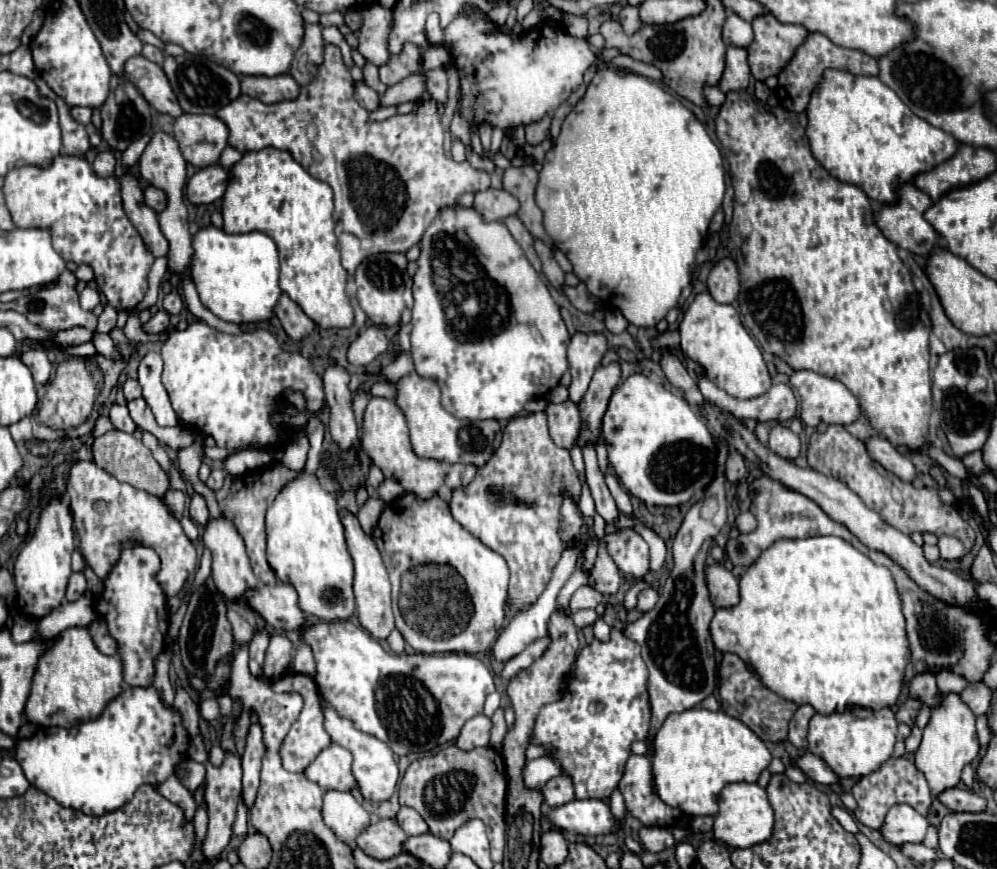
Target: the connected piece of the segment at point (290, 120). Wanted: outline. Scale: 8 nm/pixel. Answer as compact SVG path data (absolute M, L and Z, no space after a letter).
M335 45L325 47L325 61L319 67L317 77L307 87L301 87L301 95L295 101L263 105L259 99L241 95L231 101L231 105L223 107L217 117L221 117L229 127L229 145L241 153L265 147L287 151L315 179L331 185L335 197L335 221L343 227L339 241L343 243L345 237L359 239L355 253L341 253L341 265L345 267L349 279L353 277L357 265L369 255L407 253L421 241L423 229L431 225L439 209L455 205L457 197L467 191L477 193L487 189L491 181L489 173L475 169L469 161L457 163L445 153L445 129L433 99L417 101L415 111L407 115L393 115L387 121L369 121L367 109L363 109L355 99L355 81L343 65L341 53Z

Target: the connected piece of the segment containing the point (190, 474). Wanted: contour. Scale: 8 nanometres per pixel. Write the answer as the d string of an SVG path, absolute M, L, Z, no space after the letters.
M195 439L191 447L187 449L179 449L177 451L177 459L179 459L179 467L183 471L183 477L193 485L193 489L203 495L207 499L207 507L209 507L209 517L211 519L219 519L221 517L221 509L219 509L219 503L215 501L215 495L211 489L207 489L203 485L203 481L199 481L197 477L197 471L203 463L203 439Z

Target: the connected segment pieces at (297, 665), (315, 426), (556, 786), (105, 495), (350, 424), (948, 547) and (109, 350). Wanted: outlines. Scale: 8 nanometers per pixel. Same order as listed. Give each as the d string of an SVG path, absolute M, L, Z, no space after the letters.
M299 645L297 651L295 651L295 659L293 659L293 669L297 673L303 673L303 675L309 675L313 677L315 675L315 661L313 661L313 653L309 649L309 645Z
M287 391L285 403L293 405L309 419L305 427L310 443L309 459L303 471L279 491L273 505L267 509L267 561L279 581L289 583L297 589L299 607L307 615L315 615L323 621L343 621L349 619L355 611L355 597L351 587L353 561L347 551L337 501L329 491L321 487L315 475L321 463L324 425L321 419L315 417L315 413L307 409L303 393Z
M559 775L543 785L543 797L549 807L561 807L575 799L575 787L569 775Z
M79 461L71 467L67 479L67 495L71 501L69 505L73 509L73 519L79 531L79 543L85 561L101 579L107 579L117 565L123 545L127 541L137 541L145 547L155 549L155 553L159 555L161 569L157 571L155 579L167 599L175 597L185 587L187 577L197 567L197 551L163 499L117 481L113 475L99 469L93 461Z
M331 365L323 375L325 401L331 407L329 431L341 451L349 451L357 439L357 423L353 417L353 393L349 391L349 373Z
M949 535L939 537L939 551L943 559L961 559L967 555L963 543L957 537L949 537Z
M95 333L95 337L93 337L93 345L97 347L97 351L103 355L103 357L107 357L107 359L121 359L121 353L117 351L117 347L113 345L113 341L111 341L111 337L109 335L101 335L101 333Z

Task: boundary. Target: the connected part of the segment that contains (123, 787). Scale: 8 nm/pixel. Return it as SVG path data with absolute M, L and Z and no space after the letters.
M149 685L149 687L125 687L125 691L119 697L109 701L101 717L95 721L87 721L69 729L63 727L39 729L33 737L19 739L15 745L15 759L19 761L27 781L39 791L59 801L59 805L79 809L91 817L101 817L129 803L141 785L157 787L169 775L173 775L175 767L183 759L187 759L185 753L187 747L189 747L189 733L183 725L181 713L175 707L167 705L161 693Z

